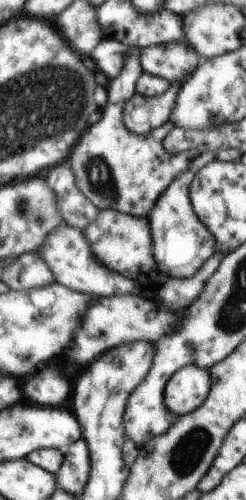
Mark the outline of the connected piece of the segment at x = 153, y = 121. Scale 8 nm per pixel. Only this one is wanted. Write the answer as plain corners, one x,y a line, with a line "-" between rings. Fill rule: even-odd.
172,83
163,95
145,97
135,93
123,109
123,123
131,133
147,135
167,123
175,105
180,83

